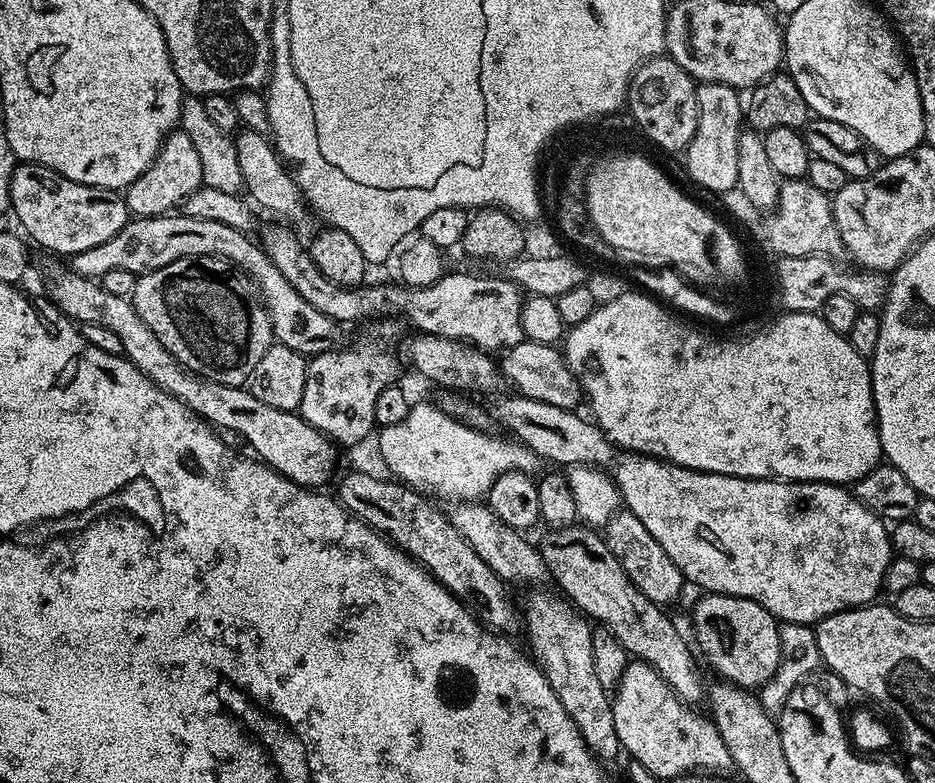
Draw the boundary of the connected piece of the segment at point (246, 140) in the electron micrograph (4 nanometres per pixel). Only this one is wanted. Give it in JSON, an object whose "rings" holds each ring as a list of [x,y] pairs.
{"rings":[[[241,127],[235,133],[234,139],[238,150],[238,167],[242,169],[242,178],[247,195],[257,205],[260,203],[266,211],[273,212],[280,219],[277,221],[283,222],[293,232],[305,234],[304,232],[309,231],[308,233],[311,233],[313,231],[313,213],[305,201],[302,190],[296,185],[291,171],[286,167],[285,161],[280,159],[280,154],[276,151],[273,141],[267,135],[256,133],[246,127]]]}

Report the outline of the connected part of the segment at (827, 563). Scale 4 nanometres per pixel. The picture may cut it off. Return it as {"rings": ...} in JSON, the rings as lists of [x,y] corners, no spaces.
{"rings":[[[500,394],[495,397],[496,400],[490,404],[490,412],[494,417],[497,425],[502,424],[509,428],[511,435],[520,443],[526,445],[531,452],[541,461],[549,460],[552,464],[564,464],[563,466],[575,466],[577,464],[590,464],[594,468],[607,469],[613,480],[615,480],[620,499],[623,507],[632,512],[654,534],[654,542],[670,554],[674,566],[678,566],[680,573],[684,575],[685,581],[689,585],[697,584],[698,587],[704,588],[705,593],[721,592],[727,596],[741,596],[750,598],[758,602],[766,611],[775,616],[777,621],[783,622],[788,626],[815,626],[824,620],[830,614],[835,612],[845,612],[848,608],[863,608],[865,604],[873,603],[876,596],[884,588],[884,576],[887,568],[894,559],[892,550],[892,539],[890,537],[890,528],[885,521],[865,506],[847,487],[838,484],[821,484],[819,482],[793,482],[791,480],[751,480],[745,476],[731,476],[730,474],[714,474],[713,472],[699,472],[693,468],[683,468],[677,464],[671,464],[668,460],[656,460],[652,456],[643,456],[641,452],[626,452],[616,447],[604,437],[603,432],[596,427],[591,419],[583,420],[579,411],[562,406],[550,406],[546,402],[538,402],[534,398],[526,398],[519,394],[504,396]]]}

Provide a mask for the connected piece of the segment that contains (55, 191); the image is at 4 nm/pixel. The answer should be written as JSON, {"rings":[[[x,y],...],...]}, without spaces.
{"rings":[[[17,163],[12,170],[10,178],[10,212],[16,215],[21,224],[23,235],[33,245],[41,244],[48,252],[57,252],[60,256],[71,258],[77,256],[82,250],[94,250],[94,246],[102,246],[102,242],[110,242],[122,226],[126,226],[130,213],[123,195],[119,191],[98,186],[86,186],[82,182],[74,182],[52,168],[41,164]]]}

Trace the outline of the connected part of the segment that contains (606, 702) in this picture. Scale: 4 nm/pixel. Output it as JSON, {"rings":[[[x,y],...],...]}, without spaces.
{"rings":[[[536,590],[532,601],[522,608],[522,624],[528,627],[528,638],[532,642],[534,659],[546,674],[558,702],[566,706],[566,714],[574,718],[574,726],[582,734],[586,746],[601,765],[622,756],[618,742],[618,730],[614,730],[614,714],[609,689],[598,682],[594,671],[592,649],[593,625],[563,595],[551,596]]]}

